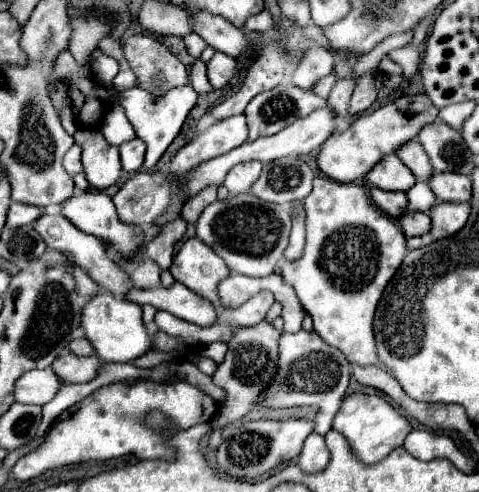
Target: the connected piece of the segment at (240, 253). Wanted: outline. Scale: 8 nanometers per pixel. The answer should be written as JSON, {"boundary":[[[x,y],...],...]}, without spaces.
{"boundary":[[[239,194],[239,196],[229,196],[225,200],[215,200],[203,210],[203,214],[197,220],[197,238],[203,240],[207,246],[211,246],[211,250],[215,250],[225,260],[231,272],[247,276],[267,276],[275,272],[277,262],[283,258],[283,252],[287,248],[289,230],[291,230],[291,216],[287,208],[281,204],[259,200],[253,194]]]}

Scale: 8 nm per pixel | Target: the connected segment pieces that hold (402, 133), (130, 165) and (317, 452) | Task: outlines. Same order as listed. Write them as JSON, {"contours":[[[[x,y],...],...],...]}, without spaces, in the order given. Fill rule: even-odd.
{"contours":[[[[415,94],[415,96],[401,96],[385,106],[381,106],[379,110],[371,112],[371,114],[361,114],[351,128],[347,128],[341,134],[331,134],[329,140],[325,142],[323,150],[317,156],[317,164],[319,170],[329,176],[331,180],[339,180],[339,182],[355,182],[367,176],[367,172],[383,158],[389,156],[393,152],[397,152],[403,144],[411,142],[423,126],[433,124],[437,120],[439,108],[433,106],[433,102],[429,100],[427,94]]],[[[135,138],[135,140],[129,140],[129,142],[121,144],[119,150],[121,150],[121,164],[123,164],[125,172],[133,174],[143,166],[145,144],[143,144],[141,138]]],[[[309,434],[297,464],[305,472],[321,472],[327,466],[327,460],[329,460],[329,452],[325,446],[325,438],[321,434]]]]}

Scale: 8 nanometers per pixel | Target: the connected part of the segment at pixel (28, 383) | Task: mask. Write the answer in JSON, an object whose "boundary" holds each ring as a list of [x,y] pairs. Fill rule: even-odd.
{"boundary":[[[51,368],[33,369],[25,372],[15,382],[15,400],[21,404],[47,404],[53,400],[57,390],[61,388],[59,380],[55,380],[55,372]]]}

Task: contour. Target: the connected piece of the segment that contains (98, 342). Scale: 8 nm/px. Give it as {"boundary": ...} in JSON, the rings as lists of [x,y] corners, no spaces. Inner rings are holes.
{"boundary":[[[101,292],[83,306],[81,326],[85,330],[85,338],[95,350],[95,356],[103,362],[131,362],[151,350],[151,334],[141,320],[141,306],[125,298],[117,298],[111,292]]]}

